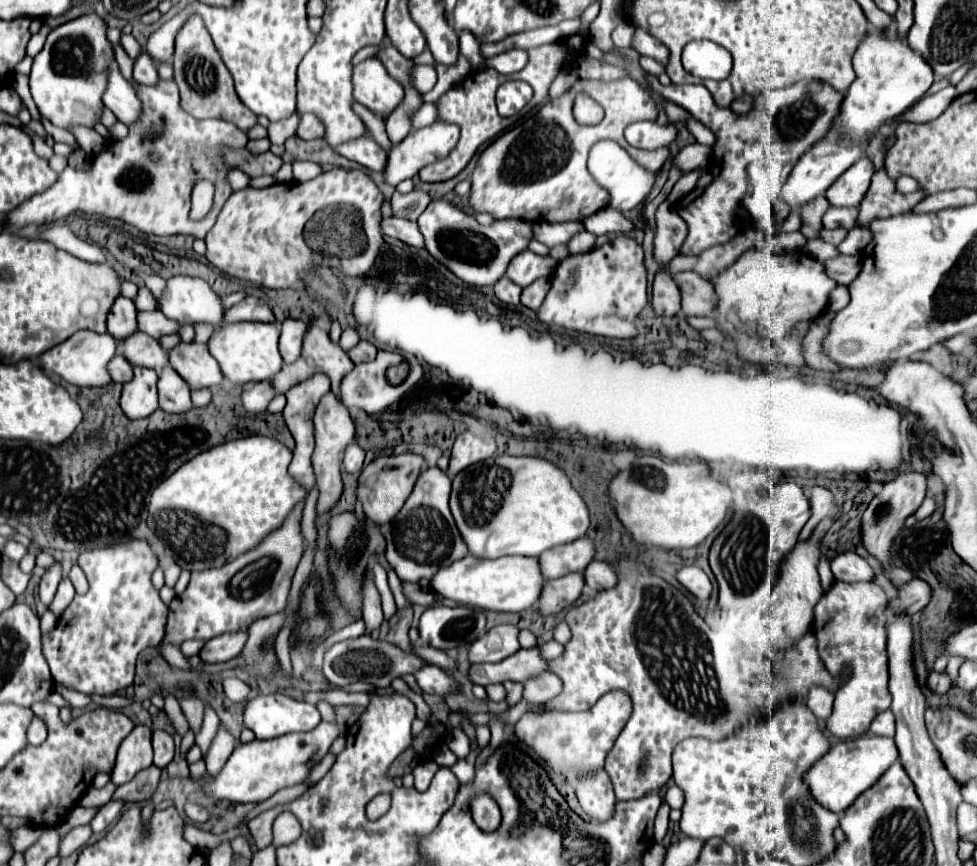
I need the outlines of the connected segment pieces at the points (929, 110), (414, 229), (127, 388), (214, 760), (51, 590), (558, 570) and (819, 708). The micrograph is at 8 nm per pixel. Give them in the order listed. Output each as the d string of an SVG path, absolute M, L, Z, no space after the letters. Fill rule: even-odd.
M950 85L916 102L916 104L914 104L910 110L906 110L900 118L916 123L929 122L940 116L956 97L957 92L955 87Z
M390 216L380 222L380 228L382 228L384 236L396 238L408 246L414 246L414 248L422 248L422 234L418 232L418 226L410 220Z
M134 368L134 380L124 384L122 390L122 412L130 420L146 418L158 408L158 390L156 390L156 372L150 368Z
M220 724L218 726L218 732L206 752L206 768L208 768L208 774L216 774L222 764L228 760L228 756L232 754L232 750L236 748L236 738Z
M54 564L54 566L42 576L42 582L40 582L40 600L42 600L44 606L50 606L50 604L52 604L60 580L62 580L60 564Z
M590 536L546 550L538 560L546 578L560 578L568 572L584 572L596 556L596 544Z
M814 684L808 690L808 708L816 714L816 718L828 718L832 712L832 702L834 702L834 692L828 690L826 686Z

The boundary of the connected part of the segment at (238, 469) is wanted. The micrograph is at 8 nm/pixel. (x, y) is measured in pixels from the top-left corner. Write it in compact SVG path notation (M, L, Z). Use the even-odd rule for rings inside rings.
M248 436L214 446L210 452L202 452L198 458L182 464L178 472L154 488L148 514L150 530L166 548L172 550L180 568L220 568L236 556L254 550L270 532L278 530L288 514L306 498L306 488L288 474L290 460L292 452L282 442L268 436Z

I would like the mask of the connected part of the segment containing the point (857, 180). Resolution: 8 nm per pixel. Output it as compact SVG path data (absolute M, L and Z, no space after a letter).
M860 158L828 188L826 198L832 206L860 206L874 172L874 164L868 158Z

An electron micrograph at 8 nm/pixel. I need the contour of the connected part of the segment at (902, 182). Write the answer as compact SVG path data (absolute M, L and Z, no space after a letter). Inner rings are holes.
M902 176L896 180L896 188L900 194L910 194L910 192L916 192L918 190L918 182L914 178L908 178L908 176Z

